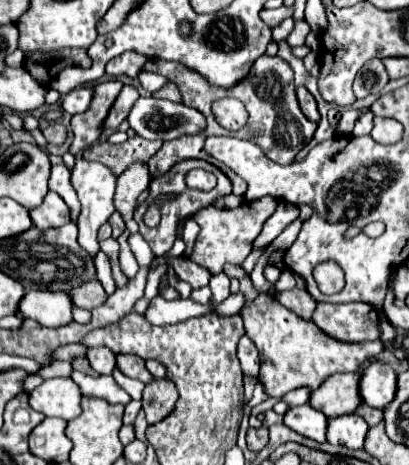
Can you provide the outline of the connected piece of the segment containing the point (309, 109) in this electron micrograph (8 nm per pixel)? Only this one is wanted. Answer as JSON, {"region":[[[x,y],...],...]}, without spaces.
{"region":[[[303,86],[297,88],[297,100],[299,100],[299,108],[305,114],[305,118],[309,118],[311,122],[319,122],[319,112],[317,112],[315,98],[309,94],[307,88],[303,88]]]}

